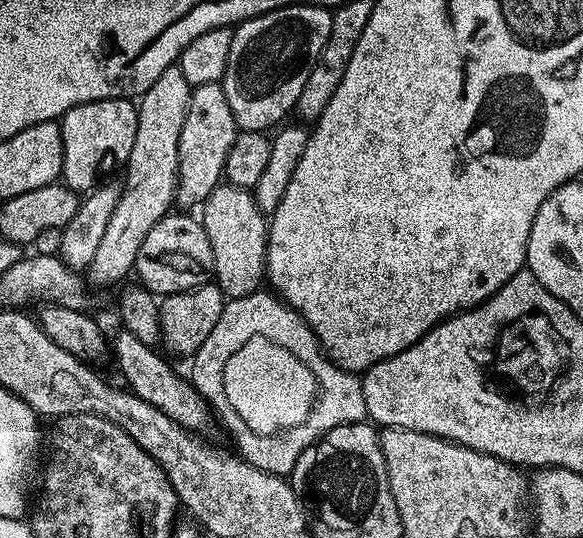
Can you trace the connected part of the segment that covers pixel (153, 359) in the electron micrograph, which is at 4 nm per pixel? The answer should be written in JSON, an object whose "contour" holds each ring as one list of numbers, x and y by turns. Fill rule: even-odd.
{"contour":[[124,329,119,330,119,335,112,339,112,355,114,351,114,359,118,362,118,371,126,378,125,386,144,401,156,405,156,409,160,409,168,417,172,417,172,421,176,421,186,430,202,433,202,430,209,425,210,419,212,423,210,404,196,390,189,378,181,379,170,368,165,354,157,355,154,350,155,348,151,344,140,341,140,337,132,337,132,333,128,333]]}

